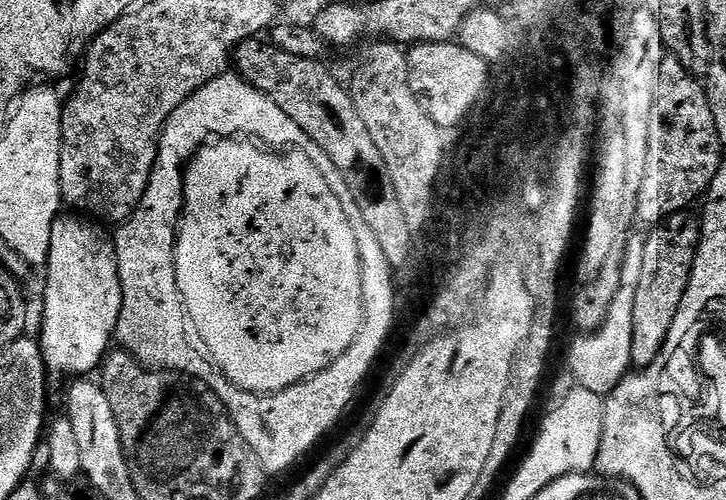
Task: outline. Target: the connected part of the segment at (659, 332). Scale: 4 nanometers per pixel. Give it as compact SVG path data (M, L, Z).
M688 210L675 212L655 225L649 231L652 233L644 236L645 253L635 291L634 336L630 353L633 365L640 370L653 364L662 346L668 343L674 318L678 318L678 306L682 306L682 298L690 286L690 274L700 245L700 220L690 213Z

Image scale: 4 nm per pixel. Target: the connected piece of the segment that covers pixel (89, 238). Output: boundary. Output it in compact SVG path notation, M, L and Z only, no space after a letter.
M83 214L68 215L72 216L56 217L51 231L48 277L44 280L44 321L38 335L44 367L52 378L84 378L95 373L113 347L122 314L122 282L113 233Z

